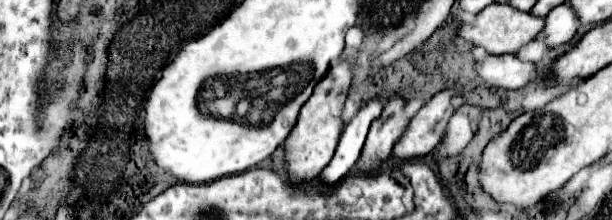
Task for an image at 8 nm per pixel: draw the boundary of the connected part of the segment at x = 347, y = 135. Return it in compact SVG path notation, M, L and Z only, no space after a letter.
M370 100L354 118L352 122L346 126L344 134L340 136L338 148L330 160L330 164L320 172L320 182L326 186L334 186L338 184L356 164L360 150L364 146L368 128L372 124L372 120L376 120L382 114L384 102L382 100Z

